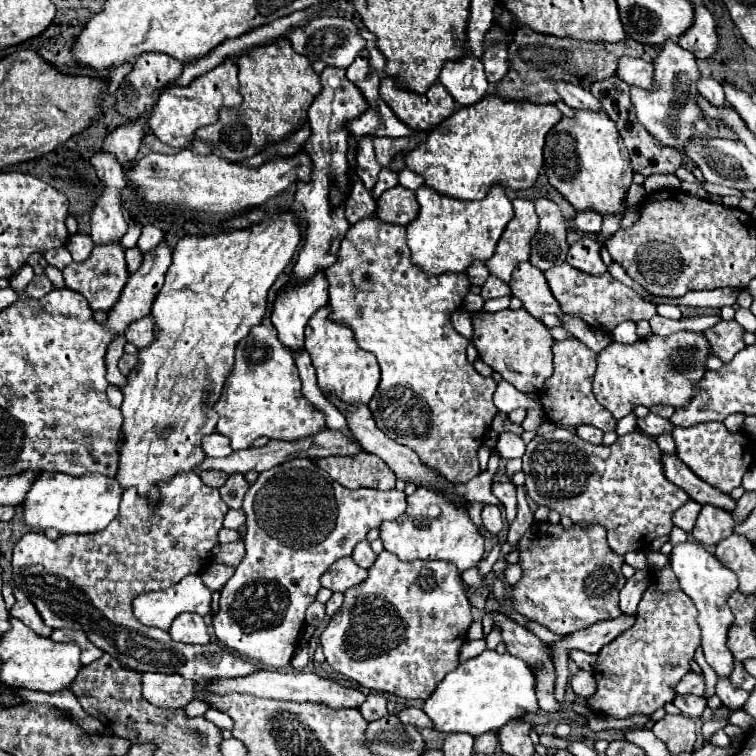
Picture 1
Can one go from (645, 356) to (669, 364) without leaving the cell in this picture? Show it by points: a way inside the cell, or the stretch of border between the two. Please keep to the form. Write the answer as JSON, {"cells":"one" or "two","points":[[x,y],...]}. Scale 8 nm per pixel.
{"cells":"one","points":[[654,361]]}

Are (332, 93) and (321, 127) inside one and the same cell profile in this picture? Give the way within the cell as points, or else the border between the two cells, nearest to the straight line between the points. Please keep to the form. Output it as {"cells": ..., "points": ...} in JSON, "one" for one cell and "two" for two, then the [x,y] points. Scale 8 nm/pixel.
{"cells":"one","points":[[327,109]]}

